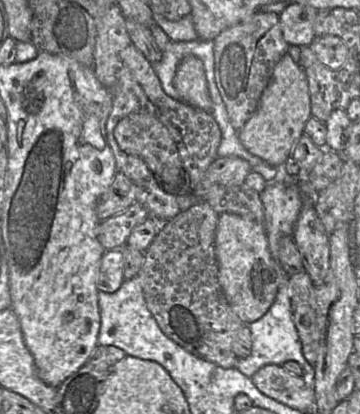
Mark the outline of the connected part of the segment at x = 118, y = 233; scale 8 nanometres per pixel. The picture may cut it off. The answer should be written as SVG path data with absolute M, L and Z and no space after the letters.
M135 202L125 211L100 221L97 238L105 250L122 248L132 230L149 216L147 208Z

